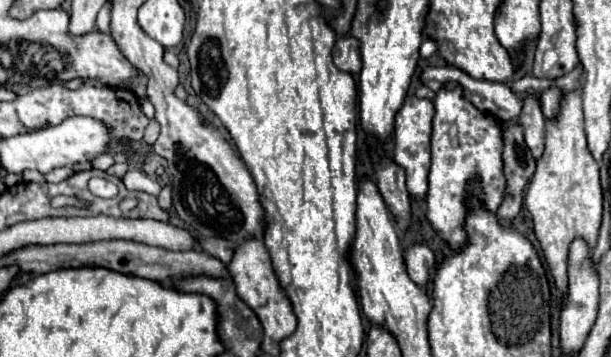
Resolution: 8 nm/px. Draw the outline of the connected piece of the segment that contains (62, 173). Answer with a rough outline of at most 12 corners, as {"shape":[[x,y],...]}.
{"shape":[[58,167],[46,175],[48,183],[60,183],[74,173],[72,167]]}

